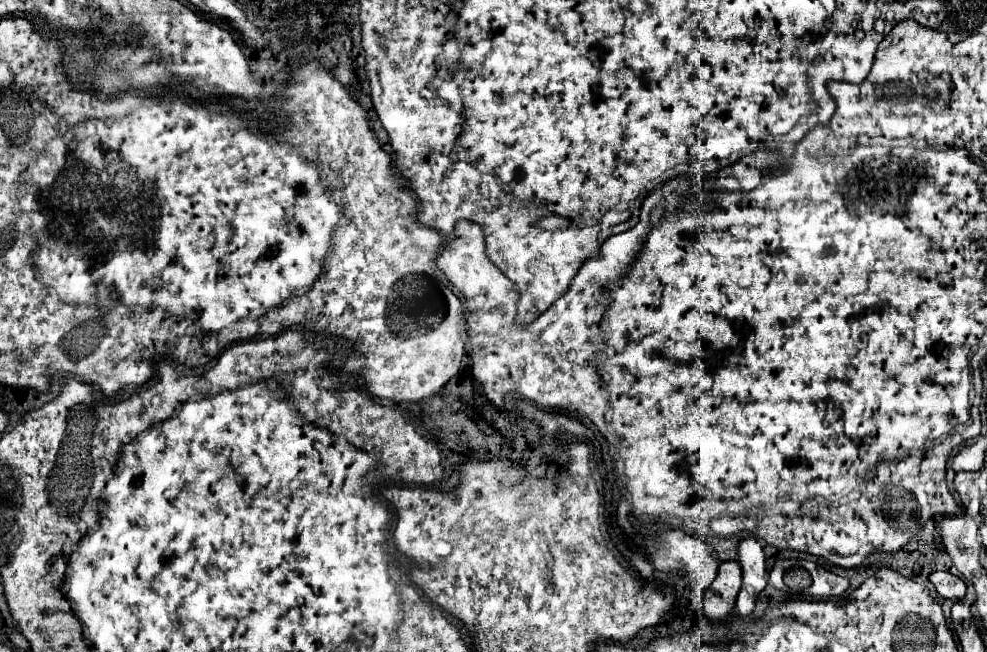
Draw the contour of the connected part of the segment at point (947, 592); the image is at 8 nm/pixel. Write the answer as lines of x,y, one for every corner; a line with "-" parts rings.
933,572
929,576
929,580
941,598
961,600
965,596
965,582
957,576
953,576
951,572

